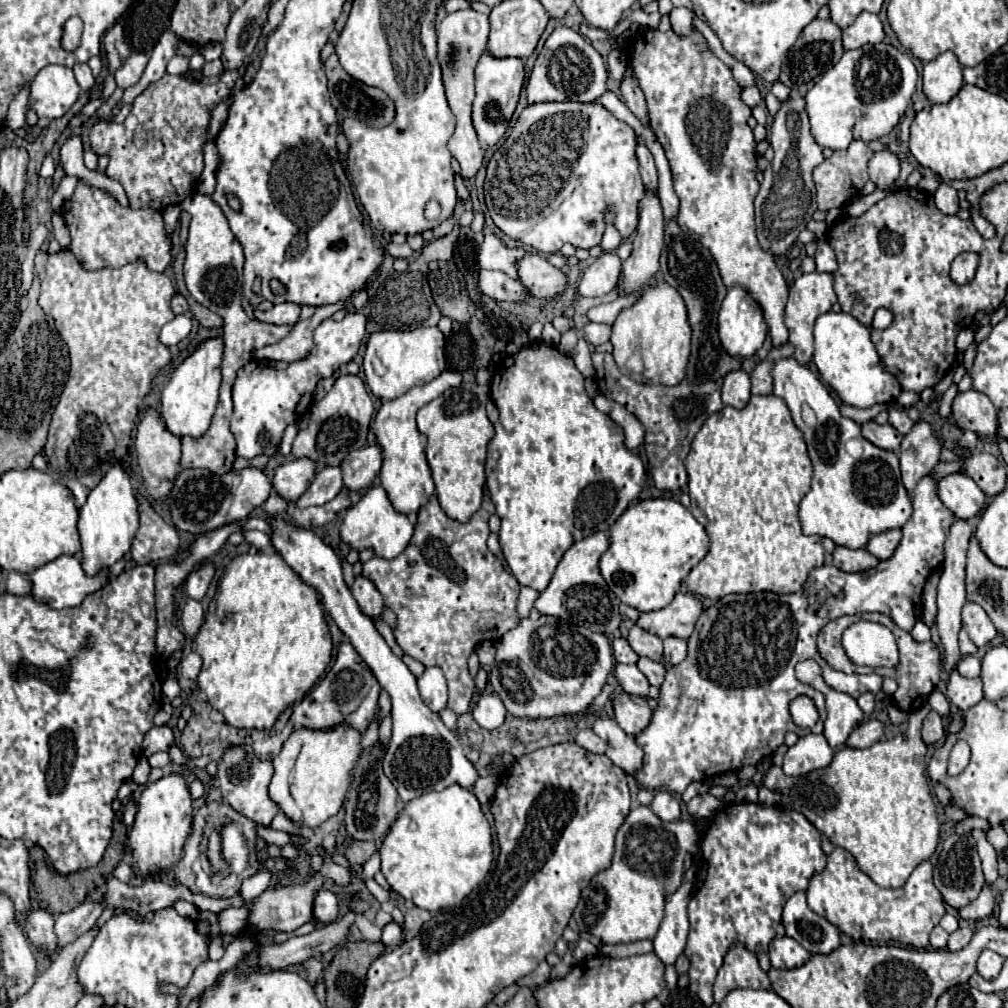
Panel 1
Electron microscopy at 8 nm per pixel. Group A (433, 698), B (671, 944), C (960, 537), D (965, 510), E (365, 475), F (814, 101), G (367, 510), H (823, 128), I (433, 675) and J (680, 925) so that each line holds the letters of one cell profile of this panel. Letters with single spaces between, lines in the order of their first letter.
A I
B J
C
D
E
F H
G

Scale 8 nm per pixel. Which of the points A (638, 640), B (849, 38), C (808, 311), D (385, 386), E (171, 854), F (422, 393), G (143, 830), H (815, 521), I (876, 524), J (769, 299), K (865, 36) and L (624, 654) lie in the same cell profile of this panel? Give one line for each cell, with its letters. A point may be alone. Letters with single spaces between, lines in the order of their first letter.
A
B K
C
D
E G
F
H I
J
L

